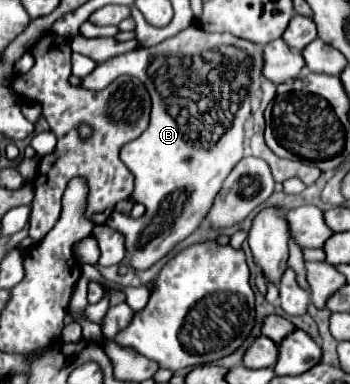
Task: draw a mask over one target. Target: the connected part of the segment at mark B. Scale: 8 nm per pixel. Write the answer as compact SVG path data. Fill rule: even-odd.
M190 26L156 46L136 48L102 62L90 76L82 78L80 88L104 90L118 76L138 78L152 98L148 128L120 150L120 160L136 178L134 200L142 202L146 206L146 212L140 218L132 218L129 214L114 211L108 218L107 225L124 234L128 264L134 270L148 270L200 226L218 190L222 188L224 178L242 158L244 122L252 112L250 100L260 92L262 82L262 52L256 44L232 34L208 34L204 30L198 30L196 26ZM228 48L230 52L234 50L234 58L224 58L224 52ZM168 86L174 86L174 94L168 92ZM168 104L176 104L176 108L168 110Z

